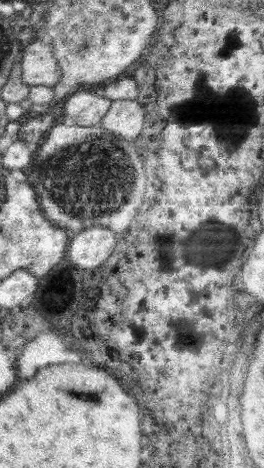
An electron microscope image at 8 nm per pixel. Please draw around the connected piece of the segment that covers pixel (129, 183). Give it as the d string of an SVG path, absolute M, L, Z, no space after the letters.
M70 122L54 125L44 141L34 148L29 166L28 182L40 198L43 215L62 228L72 226L72 230L84 230L88 226L104 226L114 232L124 232L132 216L136 216L136 208L140 208L140 200L132 196L136 184L144 180L140 156L132 152L132 144L101 126L83 127Z

